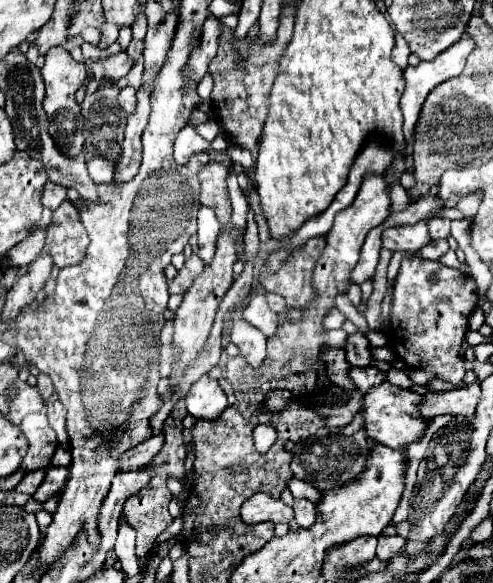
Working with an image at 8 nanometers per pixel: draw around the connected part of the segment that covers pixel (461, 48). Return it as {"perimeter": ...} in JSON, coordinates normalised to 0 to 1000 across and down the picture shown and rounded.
{"perimeter":[[[943,57],[923,77],[915,77],[907,87],[890,91],[890,98],[882,98],[874,108],[854,105],[846,115],[834,115],[834,111],[830,111],[830,115],[822,118],[822,125],[817,125],[817,129],[822,129],[822,156],[817,156],[817,163],[813,163],[813,190],[817,190],[817,197],[822,197],[822,211],[817,211],[822,249],[830,249],[834,238],[838,238],[842,211],[846,211],[846,204],[850,204],[854,184],[858,184],[866,163],[874,160],[874,153],[882,153],[890,142],[899,142],[899,139],[907,139],[907,136],[915,136],[915,132],[927,132],[927,129],[935,125],[935,118],[939,118],[939,111],[943,111],[943,101],[947,101],[947,94],[955,91],[955,81],[959,81],[959,70],[955,70],[955,63],[947,63],[947,57]]]}

